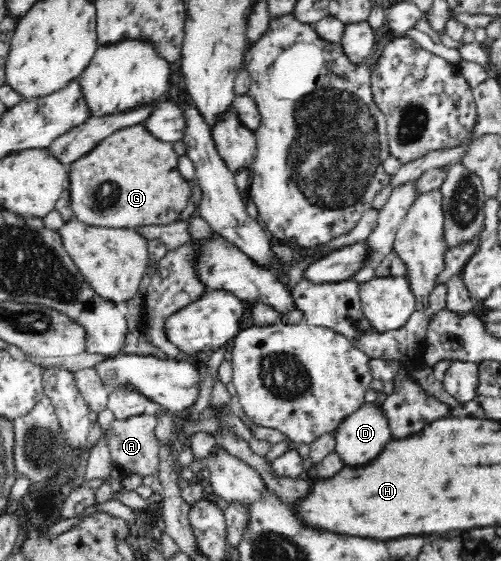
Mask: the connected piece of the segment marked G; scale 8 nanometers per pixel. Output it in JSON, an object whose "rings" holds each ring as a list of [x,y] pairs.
{"rings":[[[144,123],[115,131],[69,167],[70,200],[74,216],[88,225],[117,229],[170,224],[180,219],[180,214],[188,206],[192,193],[196,197],[199,194],[196,181],[191,182],[180,173],[178,160],[180,156],[174,150],[174,143],[156,138]]]}

